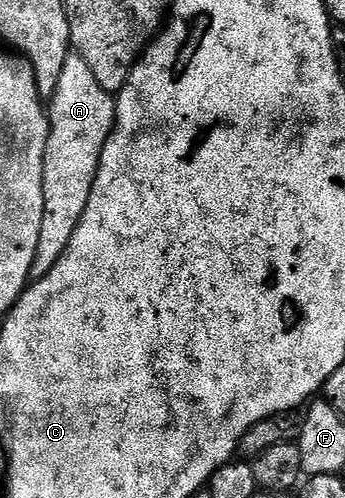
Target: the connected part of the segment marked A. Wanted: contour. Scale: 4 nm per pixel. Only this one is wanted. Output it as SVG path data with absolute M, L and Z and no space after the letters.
M76 53L67 57L63 64L63 73L59 73L59 83L55 85L55 93L47 103L49 116L49 140L45 146L43 161L43 225L39 228L39 249L35 249L35 261L31 261L30 280L41 279L51 271L55 261L63 257L63 249L71 245L71 237L75 237L75 229L87 209L87 201L91 197L91 185L95 185L95 177L99 169L99 157L103 145L107 145L107 137L113 128L117 116L116 98L99 81L95 81L95 73L91 73L87 61Z

